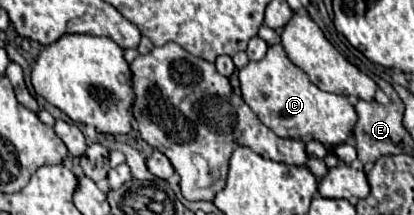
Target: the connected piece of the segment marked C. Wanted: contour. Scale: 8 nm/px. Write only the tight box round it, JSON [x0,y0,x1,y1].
[239,45,357,147]

